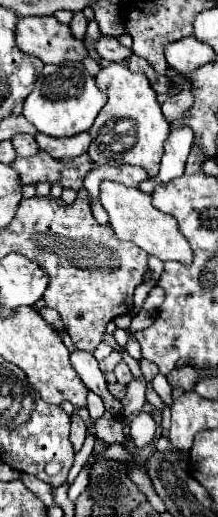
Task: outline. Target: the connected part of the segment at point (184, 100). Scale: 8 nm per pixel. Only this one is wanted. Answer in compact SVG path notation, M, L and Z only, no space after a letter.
M184 89L182 93L170 97L166 103L162 103L162 113L170 123L176 119L184 119L188 109L192 107L192 101L194 101L194 97L192 97L190 89Z

